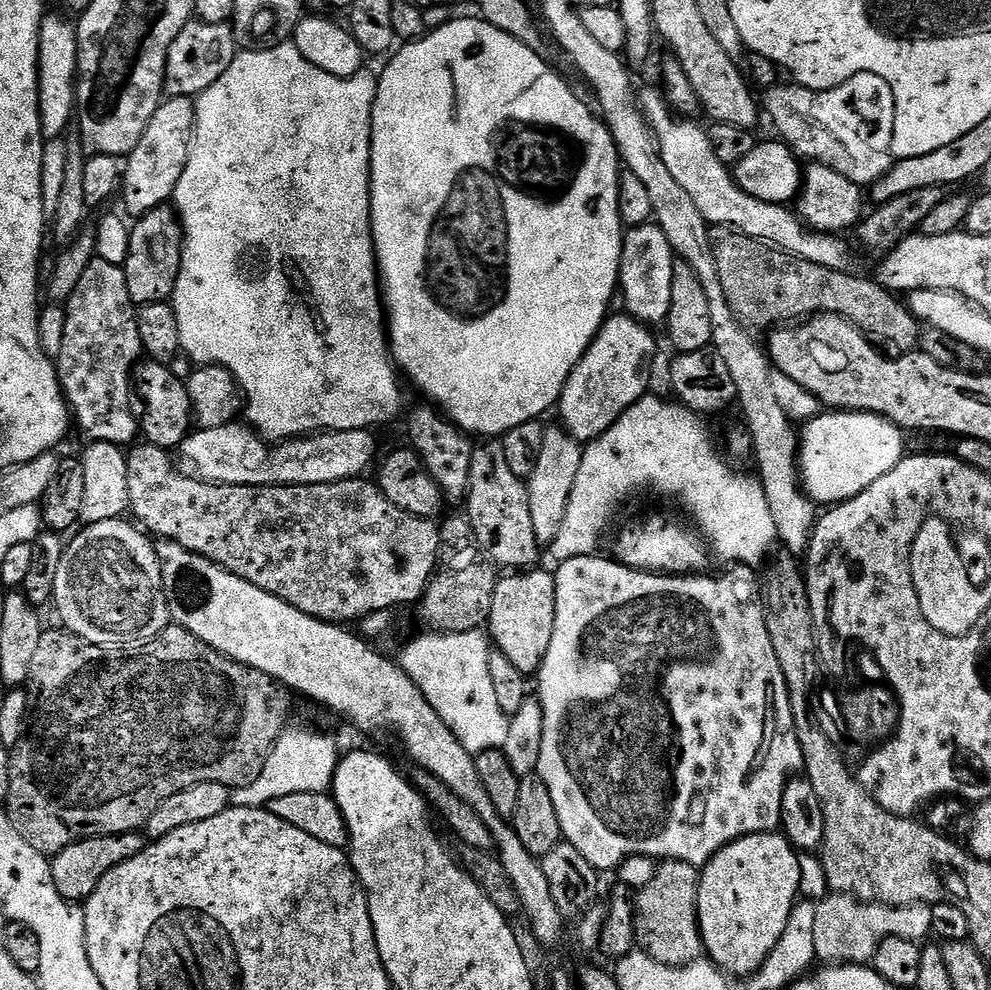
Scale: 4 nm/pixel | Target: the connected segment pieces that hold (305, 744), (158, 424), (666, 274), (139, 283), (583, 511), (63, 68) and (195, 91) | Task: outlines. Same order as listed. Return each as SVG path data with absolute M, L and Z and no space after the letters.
M292 728L281 732L268 756L262 774L250 786L235 789L230 800L238 808L263 808L274 798L282 798L295 792L328 792L336 773L338 751L336 744L320 732L308 728Z
M144 362L134 372L134 400L138 405L138 428L142 436L144 436L143 439L147 443L165 450L179 449L180 443L188 437L189 431L194 424L187 383L176 378L171 367L167 364Z
M655 222L637 228L628 228L624 233L624 245L620 255L619 291L624 292L627 315L645 326L663 325L670 314L670 285L674 283L674 253L666 234Z
M165 206L150 210L135 223L130 228L129 254L122 265L130 298L137 306L171 301L184 249L184 232L179 215L175 207Z
M646 394L638 402L634 402L625 412L618 418L618 422L614 422L614 426L610 426L598 438L587 441L583 445L584 453L582 454L582 466L578 466L578 478L574 478L574 490L570 490L570 502L566 502L566 518L562 518L562 526L558 529L558 538L554 538L554 542L550 546L550 552L554 558L553 561L569 560L575 556L591 556L597 551L596 548L600 544L600 539L604 536L604 531L612 524L612 519L616 516L620 504L624 504L631 498L635 492L644 492L649 488L652 492L661 492L664 496L676 496L676 500L682 507L688 511L688 516L693 520L695 531L702 537L709 553L713 557L716 556L720 560L725 560L725 565L747 565L760 566L765 563L766 557L773 551L774 545L777 543L776 527L774 526L774 518L770 514L770 505L766 502L766 494L764 493L764 485L760 483L755 475L739 476L726 461L720 457L720 452L716 449L716 444L712 441L710 433L704 429L704 424L699 415L691 412L689 408L685 408L679 402L673 402L671 399L663 400L660 396L652 396Z
M45 15L40 27L40 49L38 50L38 106L45 141L61 139L69 131L67 128L71 124L73 127L74 117L77 115L77 66L76 24L68 21L64 16Z
M199 18L189 20L186 26L182 26L182 34L174 38L174 46L170 46L168 51L164 71L165 93L168 96L191 96L193 98L200 96L206 90L210 90L210 86L214 86L214 82L218 82L218 78L222 78L226 70L230 70L230 62L234 62L237 51L236 31L232 29L231 23L211 24Z

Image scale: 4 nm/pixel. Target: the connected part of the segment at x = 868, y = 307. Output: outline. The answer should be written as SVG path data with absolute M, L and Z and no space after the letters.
M716 226L711 234L722 290L726 290L726 302L730 302L730 310L742 327L772 330L785 322L800 322L829 312L846 318L859 332L881 345L900 348L896 350L904 354L917 351L922 331L920 321L912 315L907 303L889 292L879 279L867 280L864 276L851 276L848 270L806 262L735 230Z

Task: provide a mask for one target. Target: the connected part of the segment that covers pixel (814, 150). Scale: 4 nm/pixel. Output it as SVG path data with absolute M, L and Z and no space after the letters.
M780 82L776 87L767 89L763 93L764 100L762 96L762 108L767 119L769 116L776 127L775 135L787 144L797 157L814 164L830 166L830 170L838 170L842 178L850 178L850 182L861 186L877 184L893 168L892 135L896 103L894 90L890 90L890 82L864 82L868 84L861 88L855 88L857 85L849 82L840 84L829 92L815 92L795 82L787 83Z

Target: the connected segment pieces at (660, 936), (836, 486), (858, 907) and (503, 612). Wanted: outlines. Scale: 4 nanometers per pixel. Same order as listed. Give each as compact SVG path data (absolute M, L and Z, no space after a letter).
M660 860L654 878L642 886L634 896L634 934L636 948L662 966L681 968L705 955L704 940L700 937L698 918L698 890L700 872L692 864L681 860Z
M830 410L807 421L803 428L798 440L801 488L813 503L822 506L856 497L878 478L894 470L906 454L903 431L884 416L869 412Z
M828 894L824 901L816 904L814 950L817 961L825 965L867 965L874 958L878 946L891 936L917 942L927 941L932 936L931 907L926 904L911 904L895 908L889 904L868 904L853 896L839 894Z
M528 570L523 574L504 574L497 579L494 603L490 606L487 635L495 651L506 654L513 666L525 674L540 671L542 658L550 650L556 613L556 578L551 571Z

